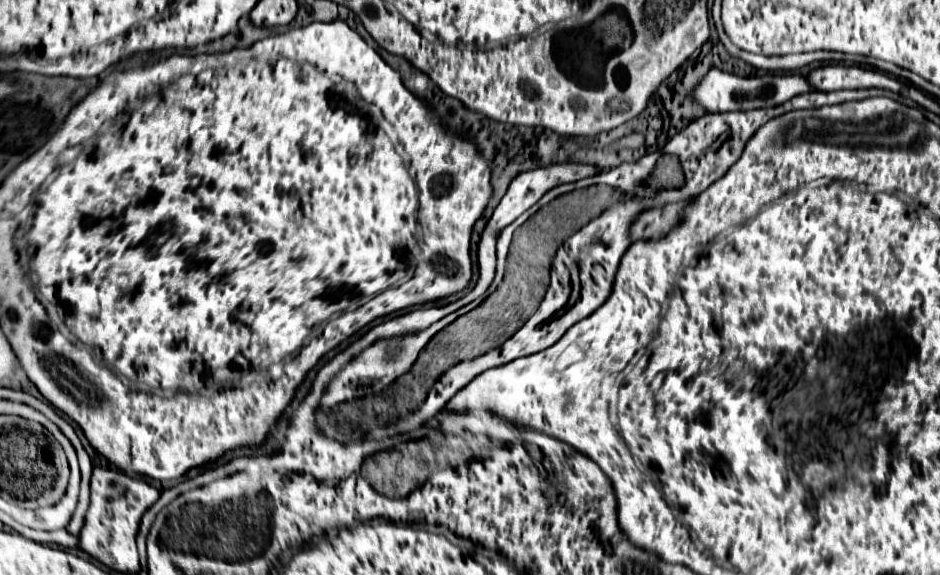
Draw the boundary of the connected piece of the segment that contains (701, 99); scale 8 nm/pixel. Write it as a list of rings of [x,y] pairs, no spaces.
[[[714,68],[696,86],[692,96],[708,112],[732,112],[732,110],[752,110],[752,108],[774,108],[798,94],[808,94],[808,92],[814,92],[814,86],[804,76],[798,76],[798,74],[790,74],[790,76],[766,74],[758,78],[742,78],[742,76],[728,74]]]

